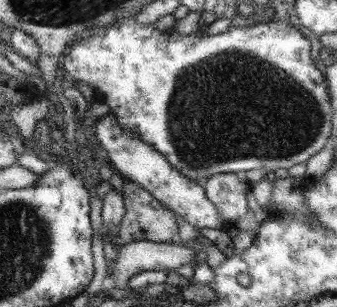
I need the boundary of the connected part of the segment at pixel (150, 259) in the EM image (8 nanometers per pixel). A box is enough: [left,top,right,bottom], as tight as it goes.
[108,241,200,281]

